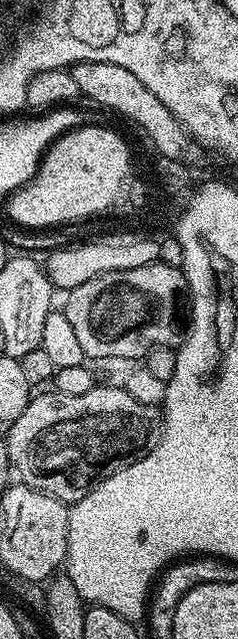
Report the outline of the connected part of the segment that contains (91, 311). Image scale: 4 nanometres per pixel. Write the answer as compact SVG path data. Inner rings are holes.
M165 260L147 264L143 268L127 268L123 272L107 272L79 284L79 288L68 291L69 298L63 306L71 329L79 339L86 359L100 360L103 357L127 357L144 359L156 346L180 347L187 333L187 287L185 275L176 265L168 266Z

